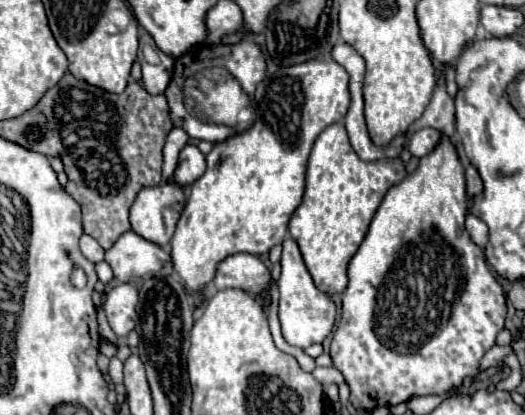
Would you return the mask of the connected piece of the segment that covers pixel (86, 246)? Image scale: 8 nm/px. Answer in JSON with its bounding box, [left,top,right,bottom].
[79,234,105,264]

